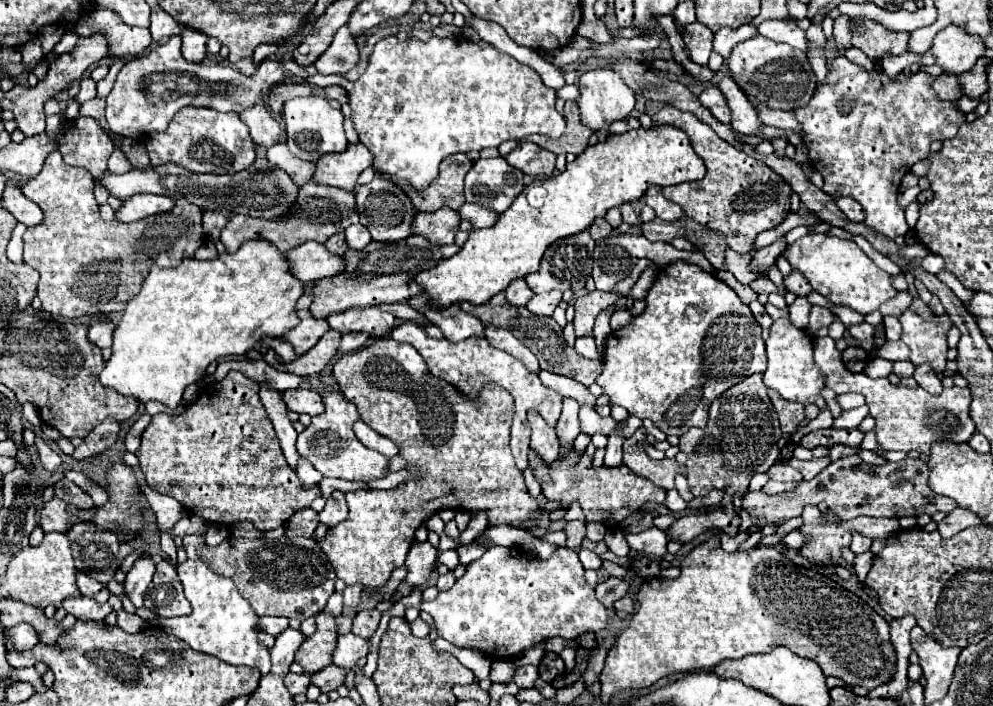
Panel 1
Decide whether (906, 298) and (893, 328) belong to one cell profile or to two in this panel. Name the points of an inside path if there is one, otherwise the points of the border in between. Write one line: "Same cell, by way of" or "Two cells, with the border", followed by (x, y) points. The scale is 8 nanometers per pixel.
Two cells, with the border (886, 318), (888, 316), (899, 317)

